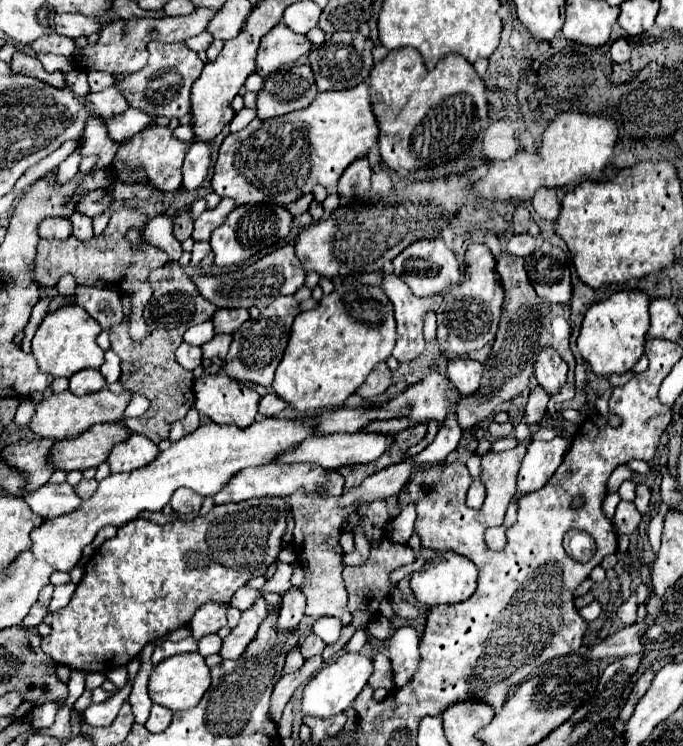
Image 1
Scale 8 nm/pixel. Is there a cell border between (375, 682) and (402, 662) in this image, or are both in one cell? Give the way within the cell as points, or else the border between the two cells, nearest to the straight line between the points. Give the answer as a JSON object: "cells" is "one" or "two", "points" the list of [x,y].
{"cells":"two","points":[[386,652],[392,664],[395,688]]}

